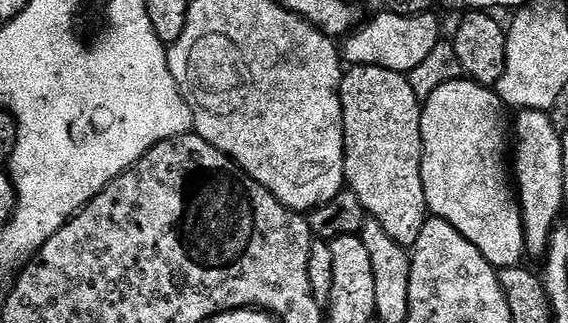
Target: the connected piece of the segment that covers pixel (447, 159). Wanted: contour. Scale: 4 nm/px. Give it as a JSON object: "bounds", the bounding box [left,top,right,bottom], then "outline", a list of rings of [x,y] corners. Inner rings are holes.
{"bounds":[422,77,528,269],"outline":[[[463,77],[439,88],[430,96],[428,109],[422,113],[422,180],[429,206],[438,207],[437,214],[454,224],[456,230],[462,232],[465,239],[470,239],[498,269],[519,266],[525,260],[522,258],[528,255],[518,196],[512,190],[508,174],[508,119],[506,123],[502,111],[502,100],[489,86]]]}

